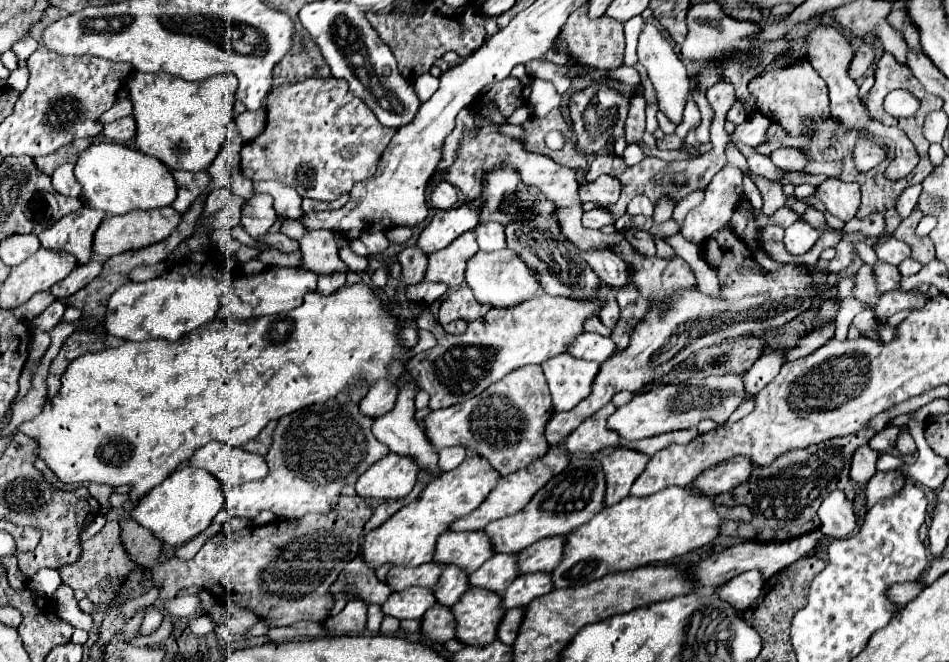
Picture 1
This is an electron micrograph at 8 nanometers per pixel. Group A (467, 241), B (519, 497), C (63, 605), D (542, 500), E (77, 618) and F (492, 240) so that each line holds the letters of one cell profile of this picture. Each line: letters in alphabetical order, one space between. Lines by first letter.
A
B
C E
D
F

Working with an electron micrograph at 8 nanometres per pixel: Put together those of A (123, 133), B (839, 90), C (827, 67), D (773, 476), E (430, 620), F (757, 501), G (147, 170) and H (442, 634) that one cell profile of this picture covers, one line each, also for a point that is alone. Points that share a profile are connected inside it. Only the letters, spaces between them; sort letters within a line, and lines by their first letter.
A
B C
D F
E H
G

